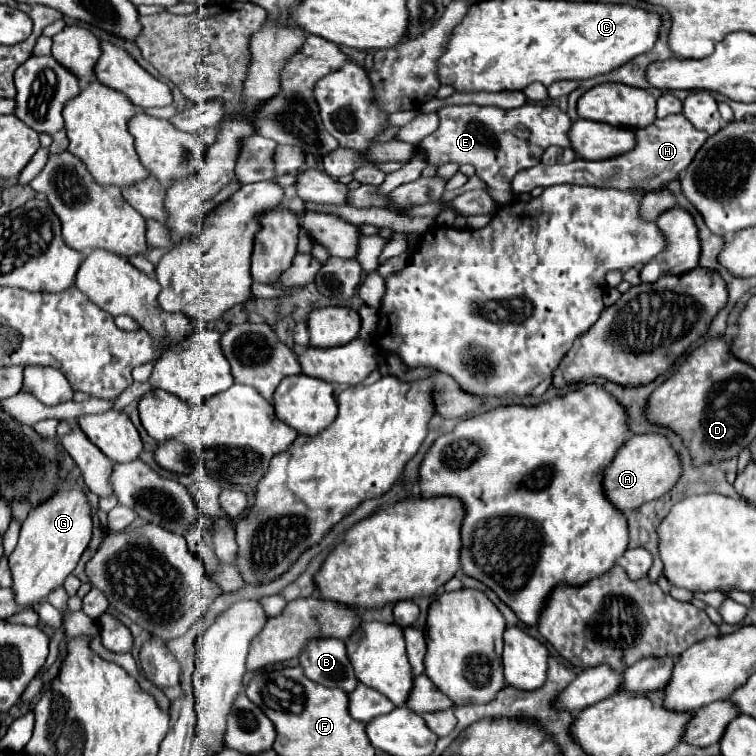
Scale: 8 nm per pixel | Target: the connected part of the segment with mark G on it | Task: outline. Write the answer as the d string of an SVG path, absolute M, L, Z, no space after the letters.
M63 479L47 503L29 511L21 525L19 543L9 555L9 567L13 573L11 591L15 593L15 603L21 607L37 607L53 589L61 587L91 541L91 529L93 521L83 489Z

